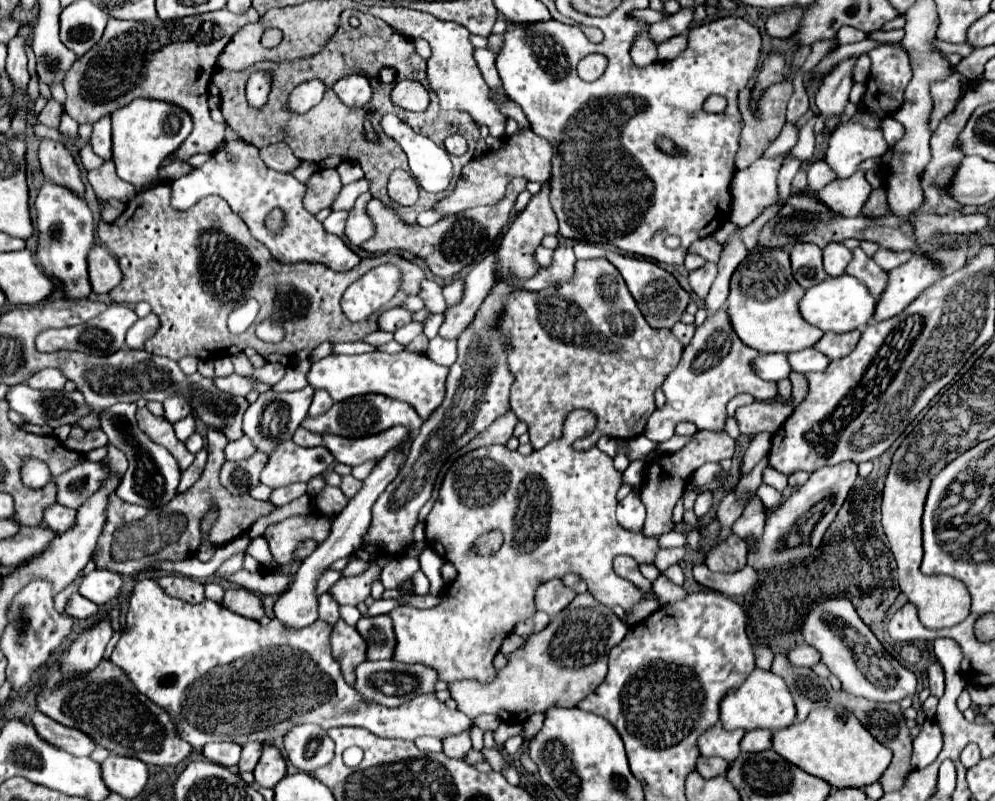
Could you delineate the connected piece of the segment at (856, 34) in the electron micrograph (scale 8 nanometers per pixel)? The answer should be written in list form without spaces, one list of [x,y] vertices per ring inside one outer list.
[[[845,26],[845,28],[841,28],[841,30],[837,32],[837,42],[839,42],[839,44],[861,42],[863,38],[865,38],[865,32],[861,32],[861,30],[857,30],[857,28],[849,28],[849,26]]]

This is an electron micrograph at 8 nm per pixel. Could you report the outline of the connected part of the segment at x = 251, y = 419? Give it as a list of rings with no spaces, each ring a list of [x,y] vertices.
[[[305,386],[303,390],[297,390],[297,392],[285,392],[285,394],[279,394],[279,392],[263,392],[259,394],[257,402],[253,402],[247,412],[245,412],[245,418],[243,418],[243,432],[245,436],[251,438],[253,446],[257,448],[257,452],[263,452],[263,454],[271,454],[281,442],[285,440],[291,440],[295,430],[299,428],[299,424],[305,420],[307,416],[307,410],[309,410],[309,404],[311,404],[311,398],[313,398],[313,388],[311,386]]]

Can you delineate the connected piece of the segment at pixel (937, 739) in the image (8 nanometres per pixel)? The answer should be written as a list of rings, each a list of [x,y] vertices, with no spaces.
[[[925,720],[921,726],[921,734],[913,740],[913,768],[925,768],[929,762],[937,758],[943,748],[943,736],[933,720]]]

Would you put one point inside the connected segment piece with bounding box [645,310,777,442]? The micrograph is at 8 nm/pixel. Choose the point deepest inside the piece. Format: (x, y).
(716, 365)

